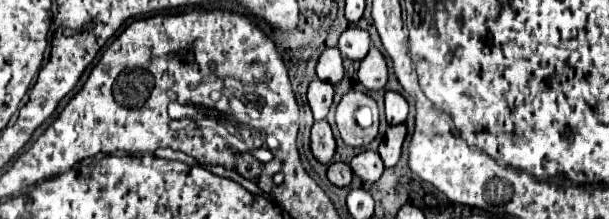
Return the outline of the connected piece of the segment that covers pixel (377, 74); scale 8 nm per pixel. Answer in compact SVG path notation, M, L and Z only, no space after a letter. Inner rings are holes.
M374 46L366 54L366 58L360 62L358 78L366 86L366 90L370 90L370 92L378 92L378 90L382 90L386 86L388 66L386 66L384 56Z

